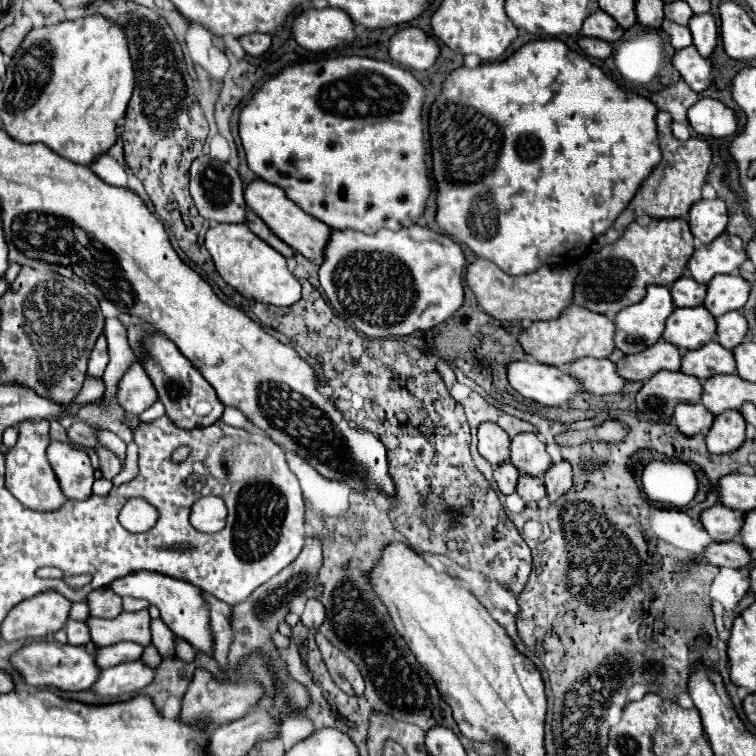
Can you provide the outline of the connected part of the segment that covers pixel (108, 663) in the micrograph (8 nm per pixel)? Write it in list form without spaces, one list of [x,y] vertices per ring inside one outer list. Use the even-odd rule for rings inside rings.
[[[118,643],[118,645],[110,645],[110,647],[100,647],[96,651],[96,663],[106,669],[106,667],[114,667],[126,661],[132,661],[136,657],[140,657],[144,651],[142,645],[138,643]]]

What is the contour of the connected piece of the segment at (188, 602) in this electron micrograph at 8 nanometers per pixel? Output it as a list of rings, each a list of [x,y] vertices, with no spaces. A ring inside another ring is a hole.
[[[134,571],[120,579],[114,579],[110,589],[120,597],[126,597],[124,593],[144,593],[144,595],[132,595],[132,597],[146,599],[152,605],[156,605],[160,609],[162,621],[170,627],[170,631],[176,637],[186,639],[198,651],[212,653],[212,631],[210,631],[208,603],[202,599],[202,591],[196,585],[190,585],[188,581],[180,581],[180,579],[168,577],[162,573],[154,573],[154,571]]]

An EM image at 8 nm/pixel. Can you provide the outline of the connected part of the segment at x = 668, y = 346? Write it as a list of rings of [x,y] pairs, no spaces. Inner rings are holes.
[[[662,339],[654,343],[654,347],[648,347],[648,351],[642,351],[640,355],[626,355],[616,363],[616,373],[624,381],[646,381],[654,373],[668,369],[668,371],[680,371],[680,351],[672,347],[672,343],[664,343]]]

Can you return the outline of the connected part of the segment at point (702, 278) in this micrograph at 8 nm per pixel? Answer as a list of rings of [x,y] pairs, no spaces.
[[[722,233],[712,243],[700,245],[688,259],[688,271],[698,283],[708,283],[718,273],[736,273],[746,261],[744,243],[736,235]]]

